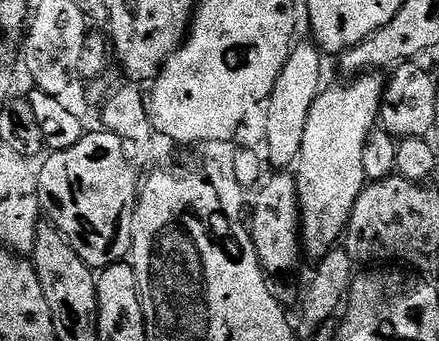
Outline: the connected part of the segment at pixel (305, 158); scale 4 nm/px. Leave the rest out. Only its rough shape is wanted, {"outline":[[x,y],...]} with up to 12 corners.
{"outline":[[384,83],[321,90],[295,172],[302,251],[320,261],[366,186]]}

